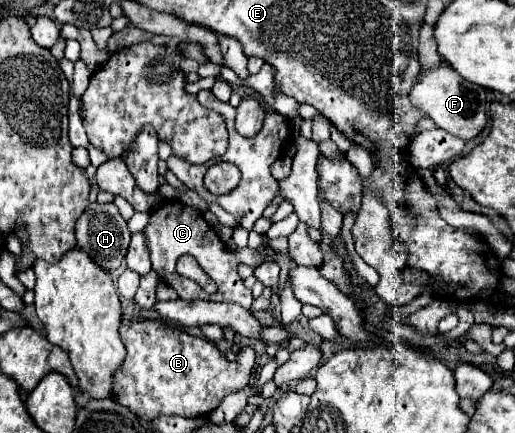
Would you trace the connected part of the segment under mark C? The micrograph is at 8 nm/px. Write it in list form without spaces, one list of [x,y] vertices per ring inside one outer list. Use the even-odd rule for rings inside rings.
[[[164,200],[160,208],[150,212],[148,226],[144,228],[146,244],[148,244],[148,254],[152,260],[152,268],[158,272],[160,280],[170,284],[182,300],[214,300],[214,302],[236,302],[250,310],[254,298],[252,290],[244,286],[242,278],[238,276],[238,266],[246,264],[250,268],[256,268],[264,262],[262,254],[252,250],[252,248],[240,248],[240,250],[228,250],[228,246],[220,240],[220,236],[214,232],[212,226],[204,220],[204,216],[194,208],[178,200]],[[184,254],[190,254],[198,260],[202,270],[216,282],[218,292],[216,294],[206,294],[194,280],[188,280],[176,272],[176,260]]]

